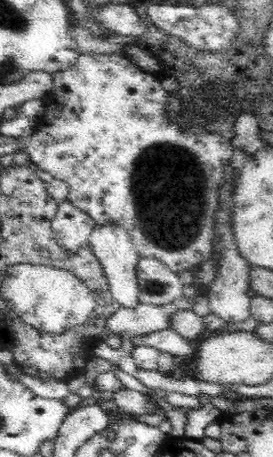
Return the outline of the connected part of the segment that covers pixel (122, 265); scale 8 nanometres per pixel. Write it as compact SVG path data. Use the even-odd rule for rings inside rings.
M108 222L102 226L95 226L90 233L87 244L95 252L107 276L110 293L120 307L134 308L141 303L139 300L139 283L137 281L137 262L141 257L128 234L128 231L119 224Z

